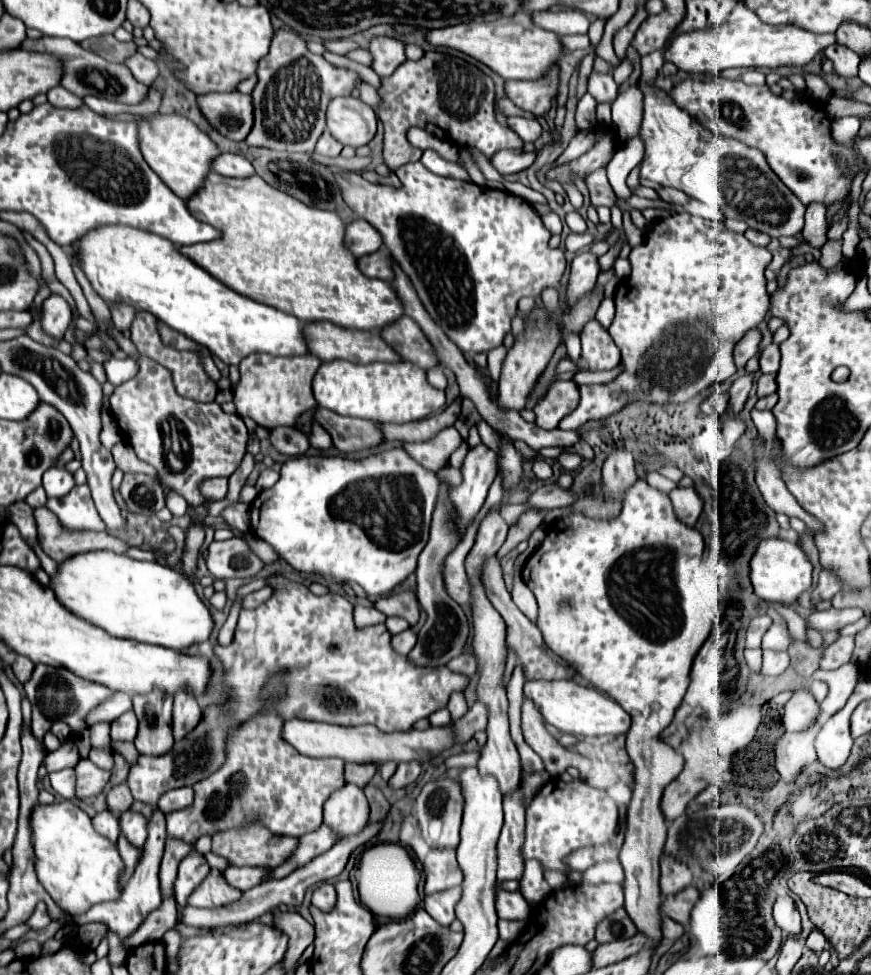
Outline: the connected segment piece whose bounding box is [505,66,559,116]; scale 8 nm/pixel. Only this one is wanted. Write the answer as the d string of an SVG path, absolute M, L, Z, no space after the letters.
M559 66L557 70L549 70L549 74L539 80L505 82L505 94L519 108L537 116L545 116L551 110L553 98L559 94Z

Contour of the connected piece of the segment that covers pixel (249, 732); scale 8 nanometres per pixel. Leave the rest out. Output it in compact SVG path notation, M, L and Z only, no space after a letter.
M275 712L255 716L251 722L229 734L227 762L209 778L197 782L195 802L189 808L167 814L169 838L195 844L199 836L229 830L259 820L273 834L301 836L317 830L323 822L323 804L345 784L343 760L311 758L299 754L281 738L283 720Z

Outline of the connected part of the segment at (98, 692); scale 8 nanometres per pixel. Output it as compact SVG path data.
M37 664L31 680L25 684L25 694L33 706L33 722L31 722L33 734L37 738L43 738L45 732L49 732L49 728L55 722L65 722L75 732L83 730L89 710L93 710L93 706L99 706L101 702L105 702L105 698L111 698L115 694L115 690L109 690L107 686L99 686L99 682L87 682L87 678L71 674L65 668Z

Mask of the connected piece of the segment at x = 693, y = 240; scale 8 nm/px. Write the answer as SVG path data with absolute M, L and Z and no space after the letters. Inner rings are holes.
M717 212L713 220L691 214L673 214L651 222L645 240L629 254L631 274L617 284L615 318L609 334L621 350L621 374L607 384L581 386L581 402L577 410L563 418L561 430L579 430L589 420L605 420L631 402L681 404L701 390L719 384L735 374L733 346L749 328L755 328L769 310L767 280L763 276L771 254L767 248L751 244L743 234L725 228L724 216ZM709 366L715 366L713 380L703 380Z

